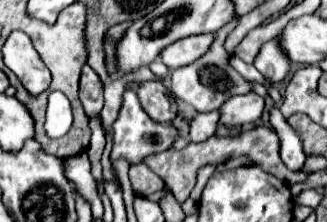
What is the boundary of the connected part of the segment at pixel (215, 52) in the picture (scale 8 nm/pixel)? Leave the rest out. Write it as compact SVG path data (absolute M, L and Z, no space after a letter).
M232 19L230 23L226 23L224 27L220 27L214 35L214 43L212 47L194 63L186 65L186 67L180 67L176 71L170 73L170 89L180 97L184 99L186 103L190 103L196 111L212 111L212 109L218 109L222 107L224 101L228 101L230 97L234 95L242 95L242 93L248 93L250 91L250 85L248 81L230 67L228 63L228 53L224 51L224 37L234 29L236 21Z

